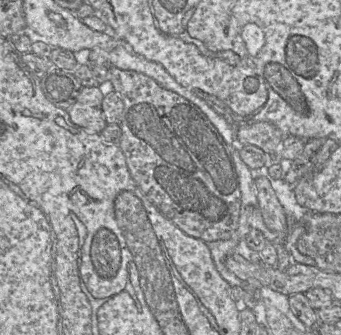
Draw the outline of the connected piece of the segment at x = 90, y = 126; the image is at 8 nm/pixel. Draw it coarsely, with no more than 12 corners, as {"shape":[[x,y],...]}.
{"shape":[[103,86],[83,87],[66,111],[70,121],[90,133],[107,125]]}

